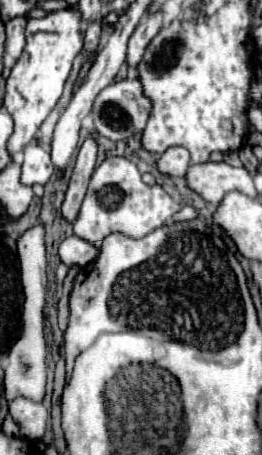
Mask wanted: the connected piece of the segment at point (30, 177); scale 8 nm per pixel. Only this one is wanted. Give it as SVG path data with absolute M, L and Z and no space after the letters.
M38 143L24 149L24 163L22 163L22 185L46 185L50 175L54 171L54 165L50 161L50 151Z

